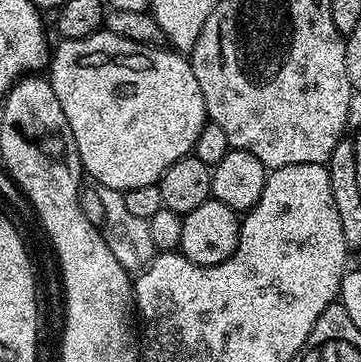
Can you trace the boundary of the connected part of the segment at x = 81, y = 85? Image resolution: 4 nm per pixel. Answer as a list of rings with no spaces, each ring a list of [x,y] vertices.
[[[106,31],[94,33],[85,39],[73,39],[72,41],[63,39],[58,43],[60,45],[56,49],[54,46],[49,57],[49,80],[57,99],[61,102],[61,111],[65,111],[65,115],[69,119],[69,127],[73,131],[73,139],[77,143],[77,151],[83,164],[84,174],[90,180],[92,177],[96,181],[92,181],[96,186],[126,191],[133,187],[156,184],[163,172],[169,167],[173,167],[173,163],[177,163],[177,159],[188,156],[194,150],[197,135],[201,135],[201,127],[207,124],[209,118],[205,99],[201,95],[201,87],[197,87],[197,75],[193,75],[191,62],[182,52],[171,47],[133,43],[133,39],[121,39],[121,35],[113,35]]]

